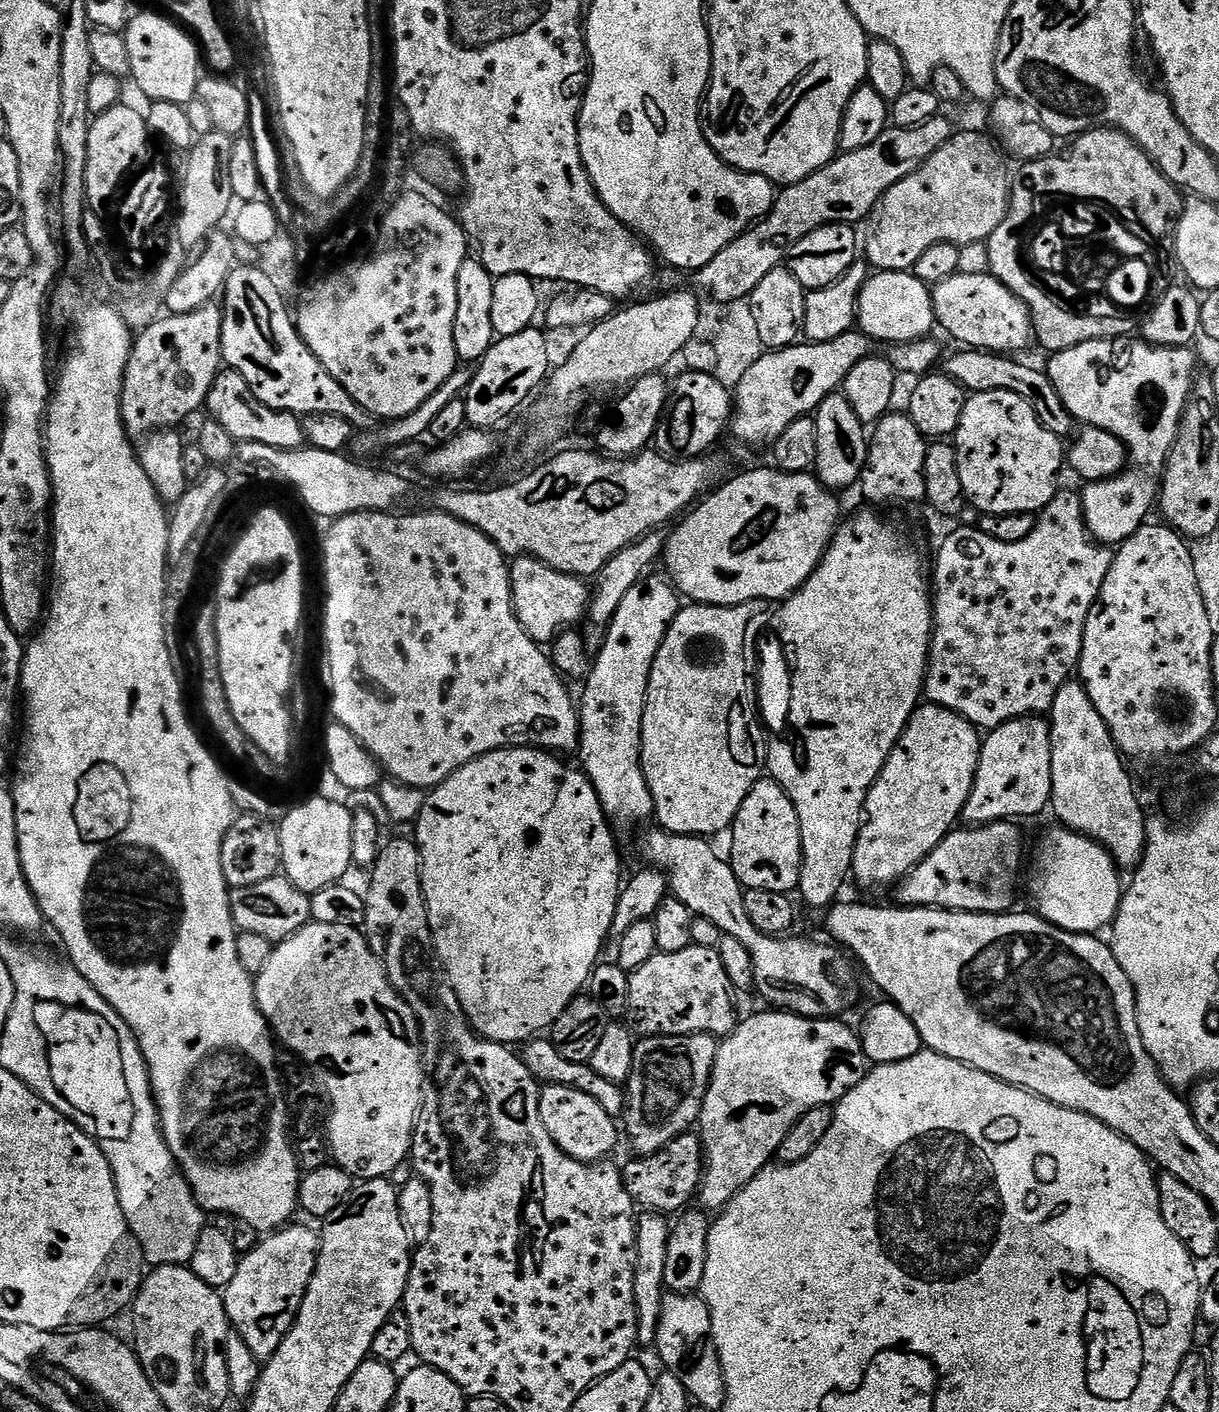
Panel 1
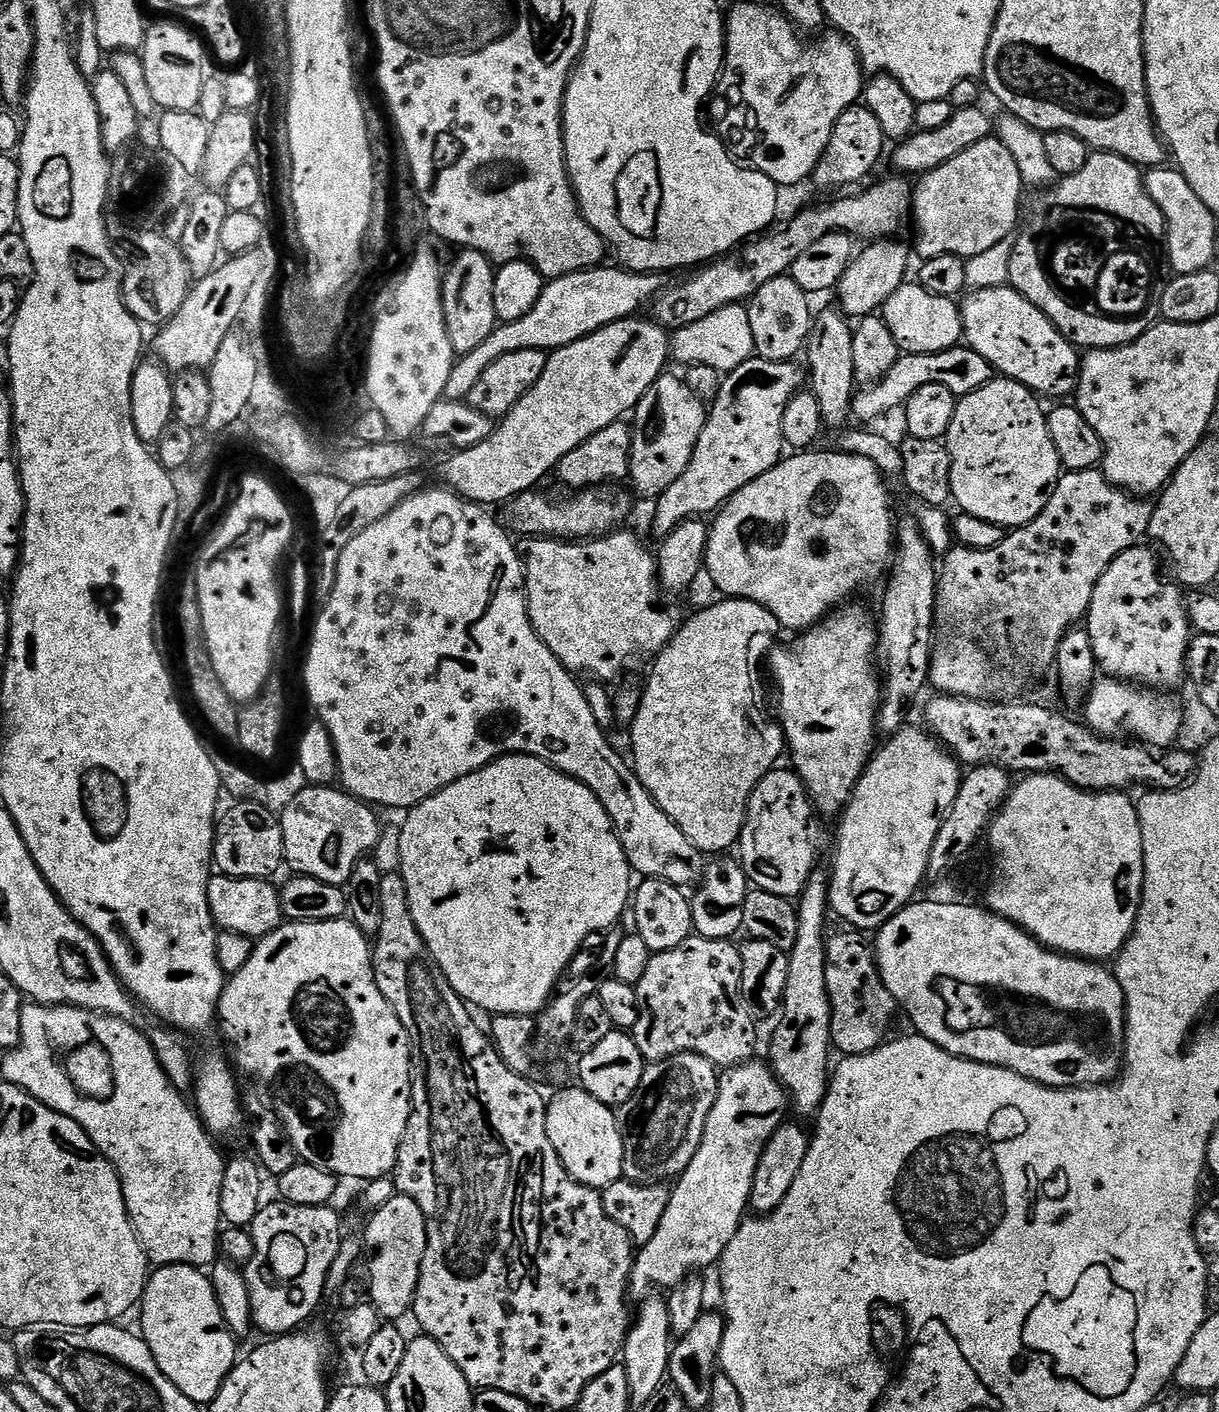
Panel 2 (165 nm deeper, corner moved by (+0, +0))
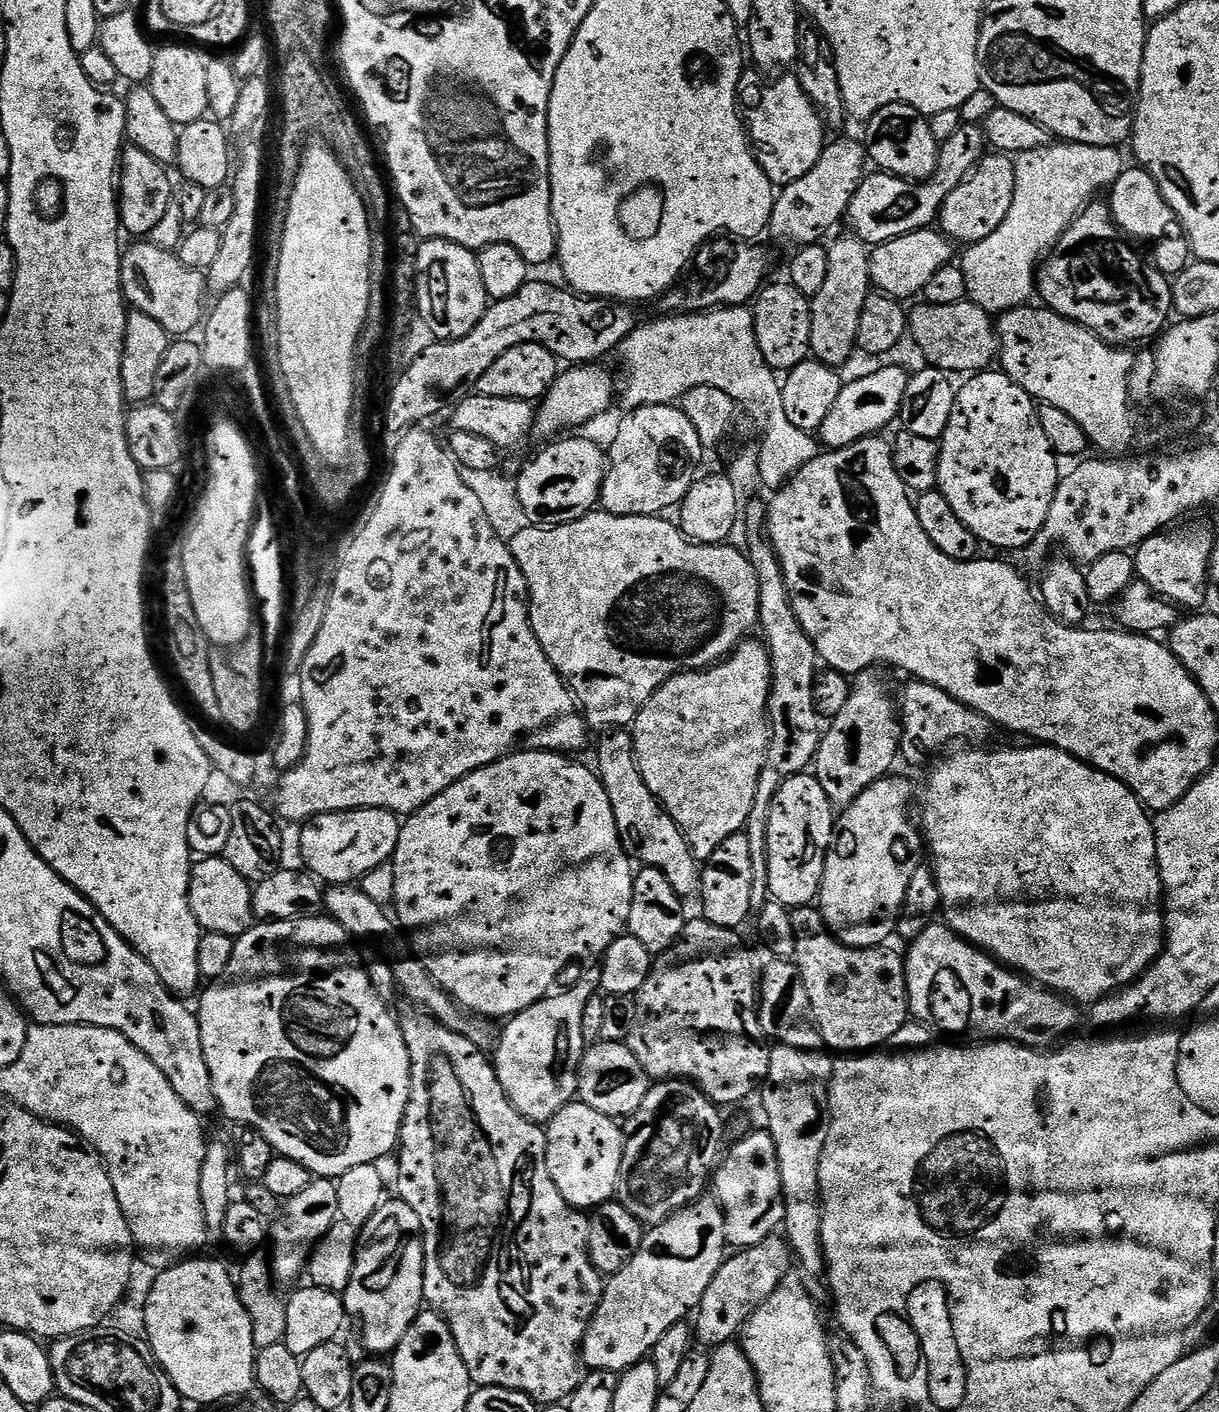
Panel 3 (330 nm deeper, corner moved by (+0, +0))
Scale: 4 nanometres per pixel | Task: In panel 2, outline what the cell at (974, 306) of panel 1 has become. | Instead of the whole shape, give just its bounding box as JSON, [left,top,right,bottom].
[960,288,1081,398]

